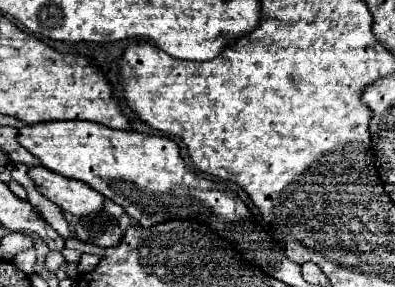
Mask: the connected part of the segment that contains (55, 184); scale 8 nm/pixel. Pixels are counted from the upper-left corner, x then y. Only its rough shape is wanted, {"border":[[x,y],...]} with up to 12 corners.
{"border":[[43,166],[27,176],[63,212],[89,216],[103,196]]}

